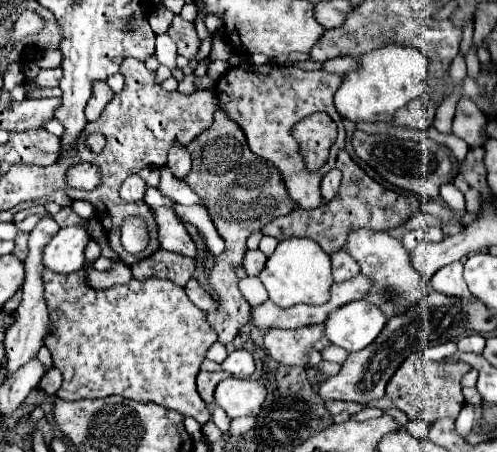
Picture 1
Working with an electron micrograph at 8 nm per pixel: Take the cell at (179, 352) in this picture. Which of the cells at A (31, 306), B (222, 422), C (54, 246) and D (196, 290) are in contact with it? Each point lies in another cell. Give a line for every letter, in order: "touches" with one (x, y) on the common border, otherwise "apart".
A: touches (45, 307)
B: touches (210, 412)
C: touches (62, 273)
D: touches (192, 301)

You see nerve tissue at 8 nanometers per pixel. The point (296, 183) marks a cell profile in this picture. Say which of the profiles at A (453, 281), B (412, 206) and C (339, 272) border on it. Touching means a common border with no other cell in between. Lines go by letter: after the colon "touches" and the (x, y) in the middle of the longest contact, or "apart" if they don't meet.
A: apart
B: touches (311, 208)
C: apart

